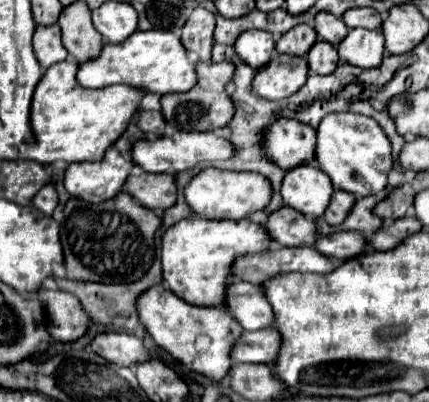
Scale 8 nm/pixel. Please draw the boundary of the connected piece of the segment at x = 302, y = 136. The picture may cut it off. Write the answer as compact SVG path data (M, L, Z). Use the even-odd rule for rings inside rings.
M278 119L268 131L264 131L262 147L282 169L294 169L314 159L316 129L294 119Z

